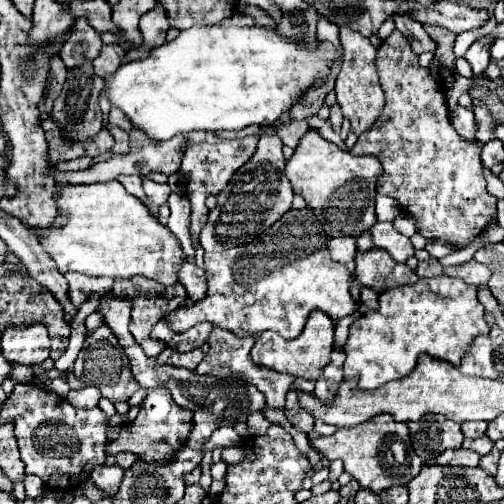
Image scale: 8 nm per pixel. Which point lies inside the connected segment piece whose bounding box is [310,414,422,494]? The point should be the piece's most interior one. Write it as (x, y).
(378, 454)

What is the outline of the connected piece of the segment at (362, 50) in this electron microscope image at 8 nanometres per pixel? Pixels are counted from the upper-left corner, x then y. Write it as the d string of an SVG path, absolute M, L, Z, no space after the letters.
M340 26L340 42L344 48L344 58L342 58L342 70L336 78L336 98L344 118L350 120L352 130L356 134L362 134L374 124L374 120L384 108L384 92L376 68L376 46L366 36L362 36L356 30L350 30L348 26Z

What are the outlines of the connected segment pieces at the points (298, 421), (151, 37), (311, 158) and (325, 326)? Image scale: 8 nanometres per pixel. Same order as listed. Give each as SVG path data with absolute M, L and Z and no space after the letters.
M290 390L288 396L286 396L286 418L296 426L300 428L302 432L312 432L314 430L314 418L310 416L310 412L306 412L300 404L298 404L298 392L296 390Z
M156 4L156 8L152 8L150 12L146 12L140 18L140 32L142 32L142 36L146 36L144 42L142 42L142 46L126 52L124 62L138 60L138 58L146 58L152 46L160 46L160 44L166 42L168 28L170 28L168 14L166 14L166 10L164 10L162 4Z
M314 128L302 136L294 158L286 162L286 176L294 192L302 194L306 204L314 208L316 218L330 236L360 236L376 224L374 198L380 174L382 166L376 156L352 156L348 150L324 140Z
M314 310L302 334L294 340L284 340L278 336L278 332L272 332L272 330L258 334L256 344L252 348L252 360L258 366L266 366L280 374L292 374L292 376L300 376L306 380L318 380L324 366L330 362L332 348L334 348L334 322L324 312Z

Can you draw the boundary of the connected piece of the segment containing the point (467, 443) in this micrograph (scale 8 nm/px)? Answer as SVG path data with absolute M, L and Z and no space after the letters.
M482 436L482 438L476 438L476 440L470 440L470 438L464 438L464 448L468 448L468 450L474 450L474 452L478 452L480 456L484 456L484 454L488 454L490 450L492 450L492 440L488 438L488 436Z

